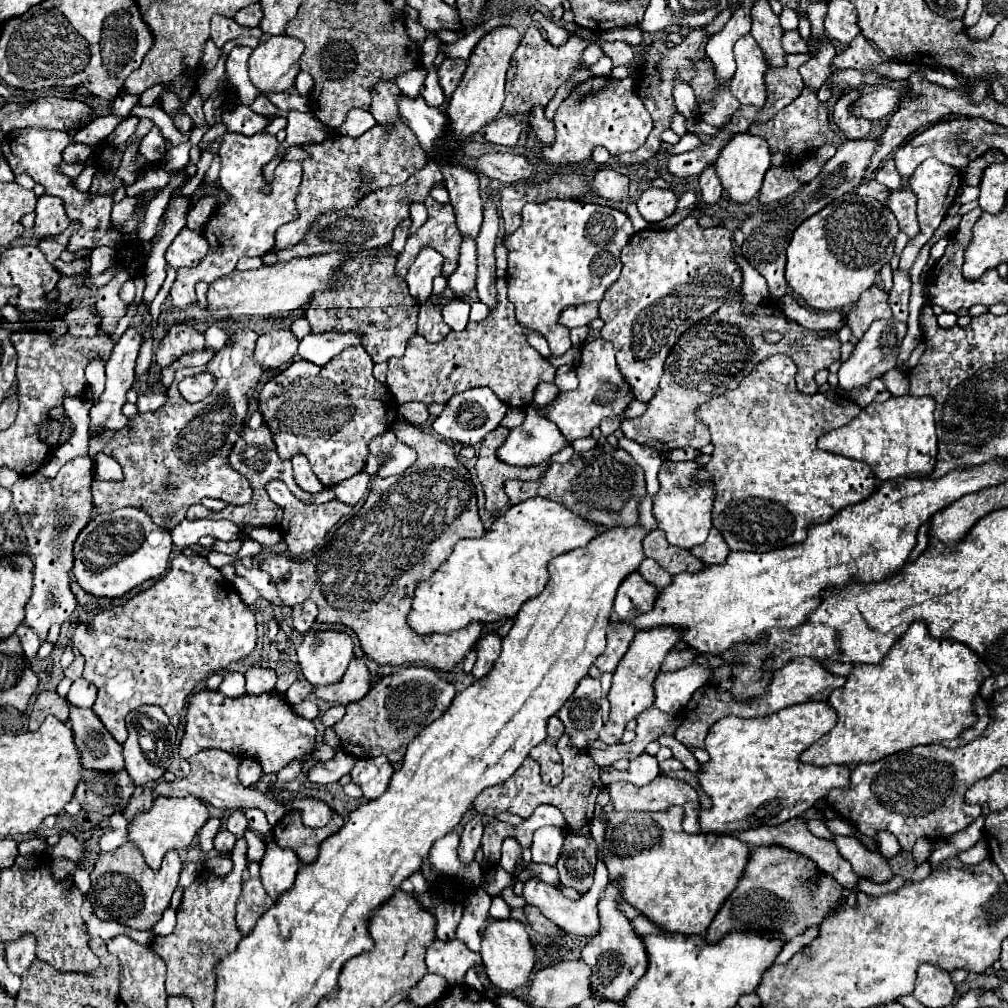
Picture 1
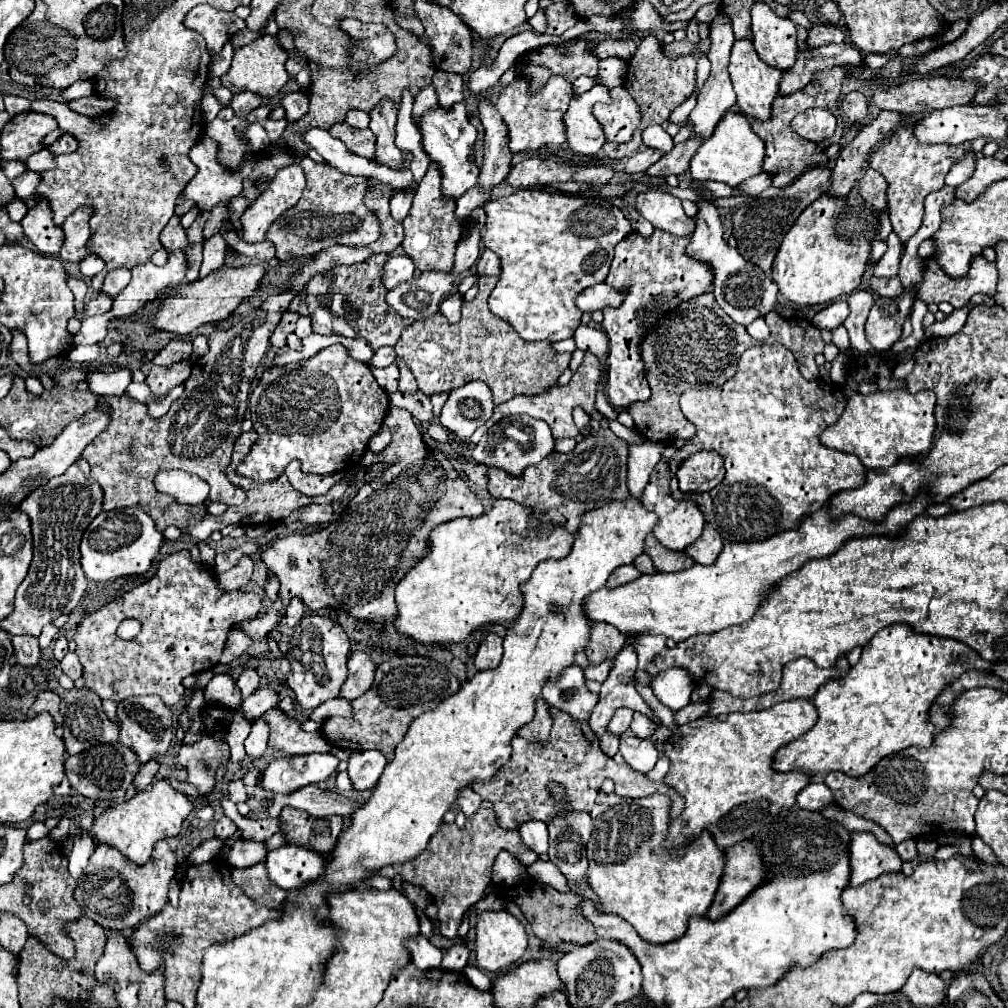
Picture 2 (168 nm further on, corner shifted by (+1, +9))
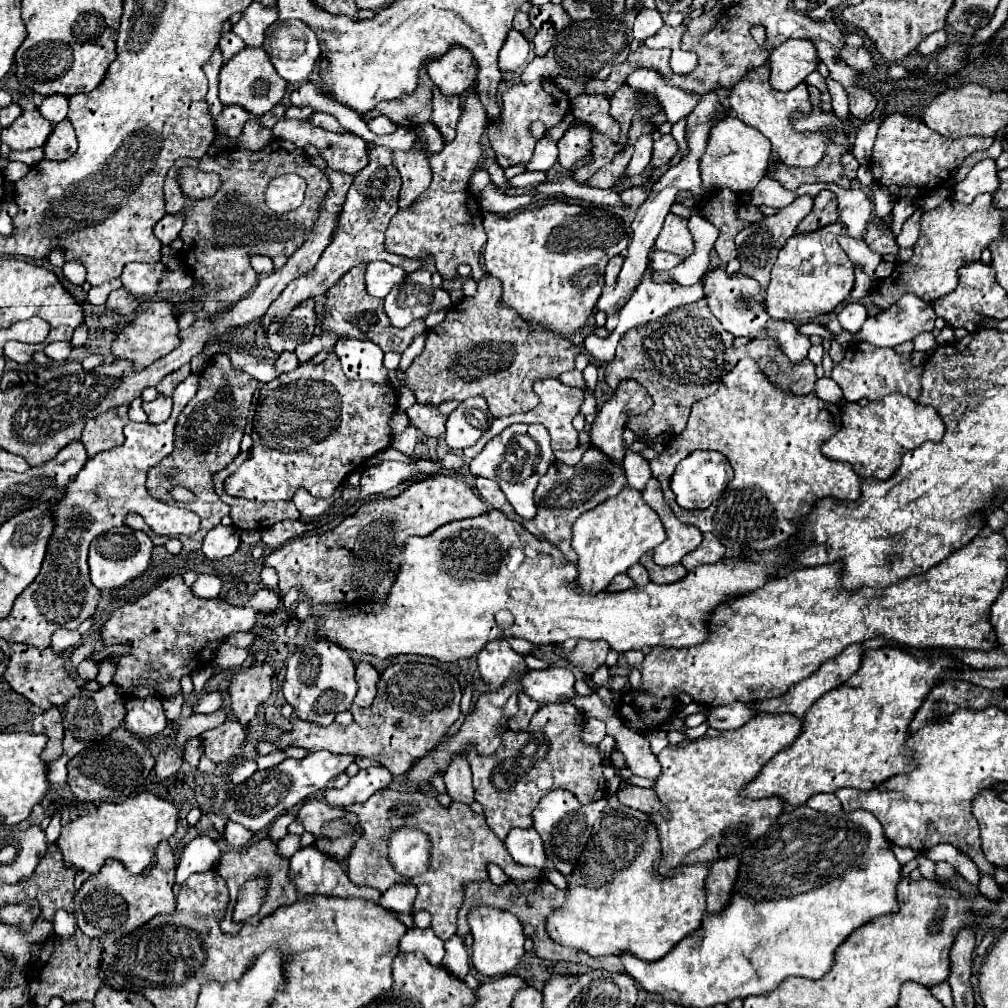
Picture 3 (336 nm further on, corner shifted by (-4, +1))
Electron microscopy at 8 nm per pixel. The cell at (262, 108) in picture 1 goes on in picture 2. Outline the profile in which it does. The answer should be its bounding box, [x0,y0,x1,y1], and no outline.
[229,93,263,117]

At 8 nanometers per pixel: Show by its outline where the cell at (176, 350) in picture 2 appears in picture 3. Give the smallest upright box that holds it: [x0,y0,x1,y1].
[156,363,190,395]

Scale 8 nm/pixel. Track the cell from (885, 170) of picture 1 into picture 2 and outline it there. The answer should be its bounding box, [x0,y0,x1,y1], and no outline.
[869,121,985,243]

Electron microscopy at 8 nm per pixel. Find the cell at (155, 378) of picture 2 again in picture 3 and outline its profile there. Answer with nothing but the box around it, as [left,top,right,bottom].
[142,395,172,423]

